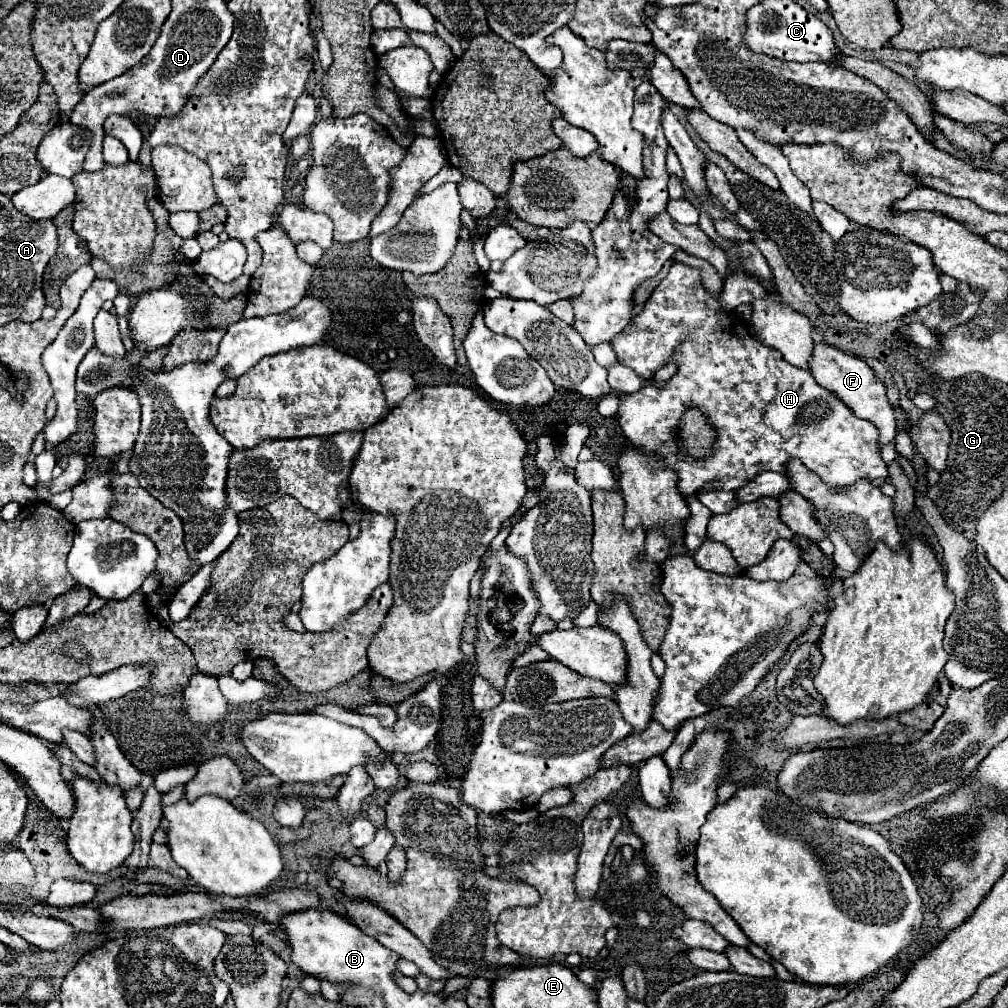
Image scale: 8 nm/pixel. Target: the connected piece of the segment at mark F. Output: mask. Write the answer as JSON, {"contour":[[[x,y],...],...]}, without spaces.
{"contour":[[[816,343],[816,353],[812,355],[812,377],[816,379],[816,383],[828,391],[832,391],[844,405],[848,405],[852,409],[852,413],[860,419],[872,421],[880,433],[880,447],[884,447],[886,443],[890,443],[896,435],[896,417],[894,417],[894,409],[886,399],[886,389],[880,381],[876,381],[878,377],[874,375],[874,371],[858,357],[854,355],[846,355],[826,343]]]}

